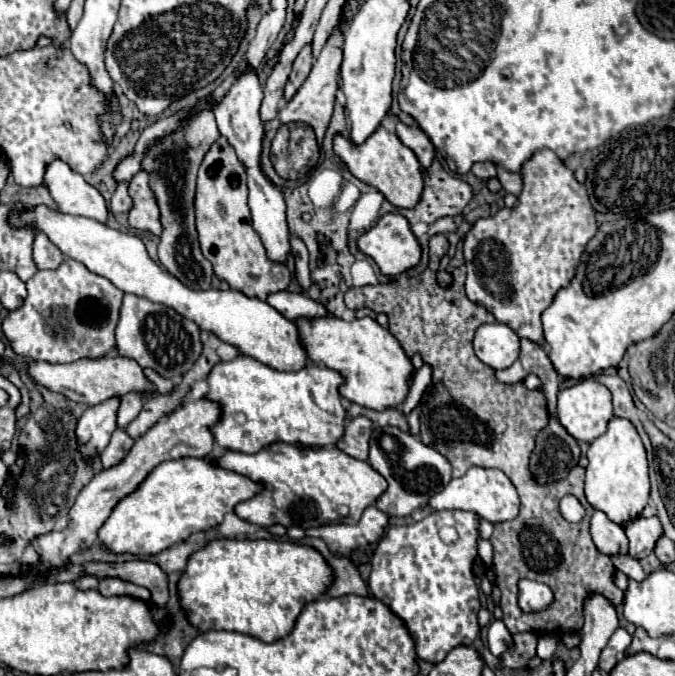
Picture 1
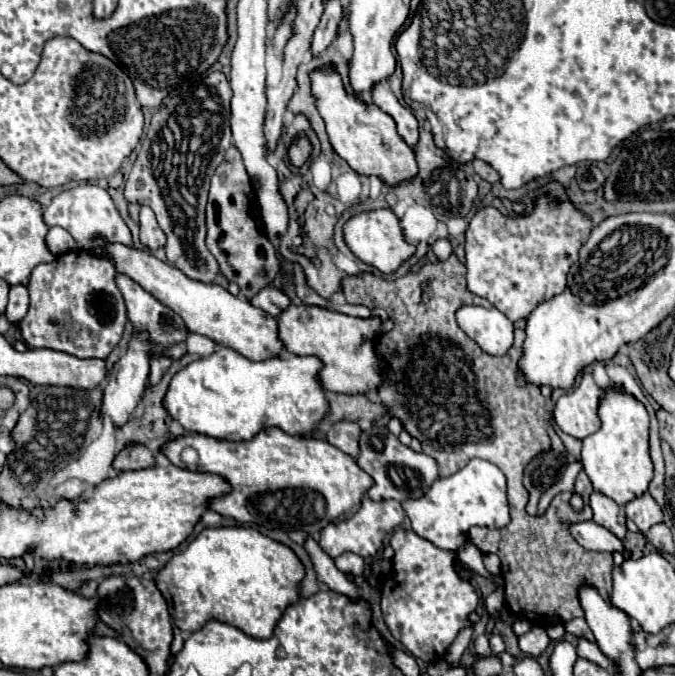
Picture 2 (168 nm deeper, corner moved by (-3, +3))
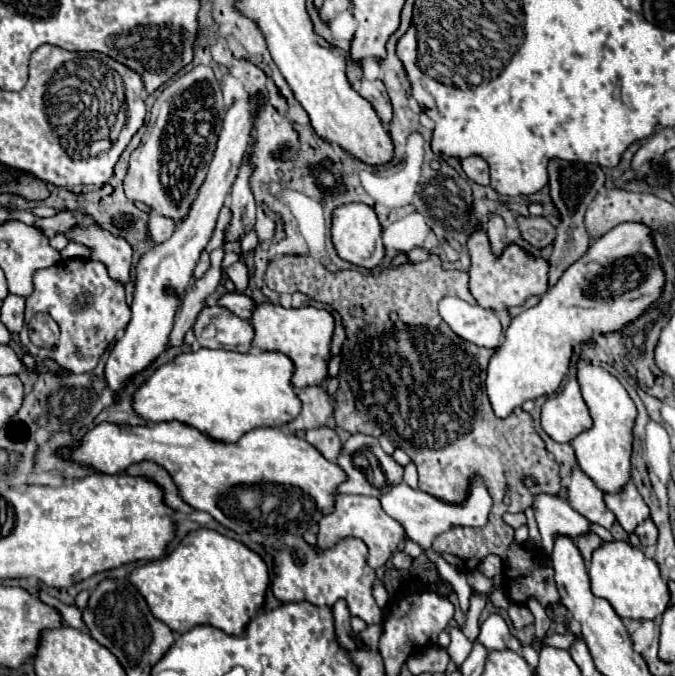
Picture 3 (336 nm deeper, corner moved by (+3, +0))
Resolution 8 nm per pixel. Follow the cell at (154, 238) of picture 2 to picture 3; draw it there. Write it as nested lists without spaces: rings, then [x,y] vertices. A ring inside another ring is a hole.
[[[151,212],[149,214],[149,222],[147,222],[147,226],[149,226],[149,240],[153,240],[155,244],[165,242],[172,236],[175,225],[173,220]]]

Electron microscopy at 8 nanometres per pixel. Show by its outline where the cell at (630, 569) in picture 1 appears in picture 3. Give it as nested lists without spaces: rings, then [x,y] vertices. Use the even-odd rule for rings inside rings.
[[[549,494],[537,496],[533,510],[541,532],[541,546],[545,552],[551,552],[559,536],[577,540],[579,536],[585,536],[591,532],[589,520],[579,512],[575,512],[569,506],[569,502],[561,500],[559,496],[549,496]]]

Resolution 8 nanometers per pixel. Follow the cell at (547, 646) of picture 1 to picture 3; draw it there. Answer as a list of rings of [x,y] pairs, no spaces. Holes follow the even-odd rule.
[[[493,614],[483,622],[477,642],[481,642],[489,650],[505,650],[505,648],[509,648],[509,650],[521,652],[521,642],[511,634],[507,622],[499,614]]]

